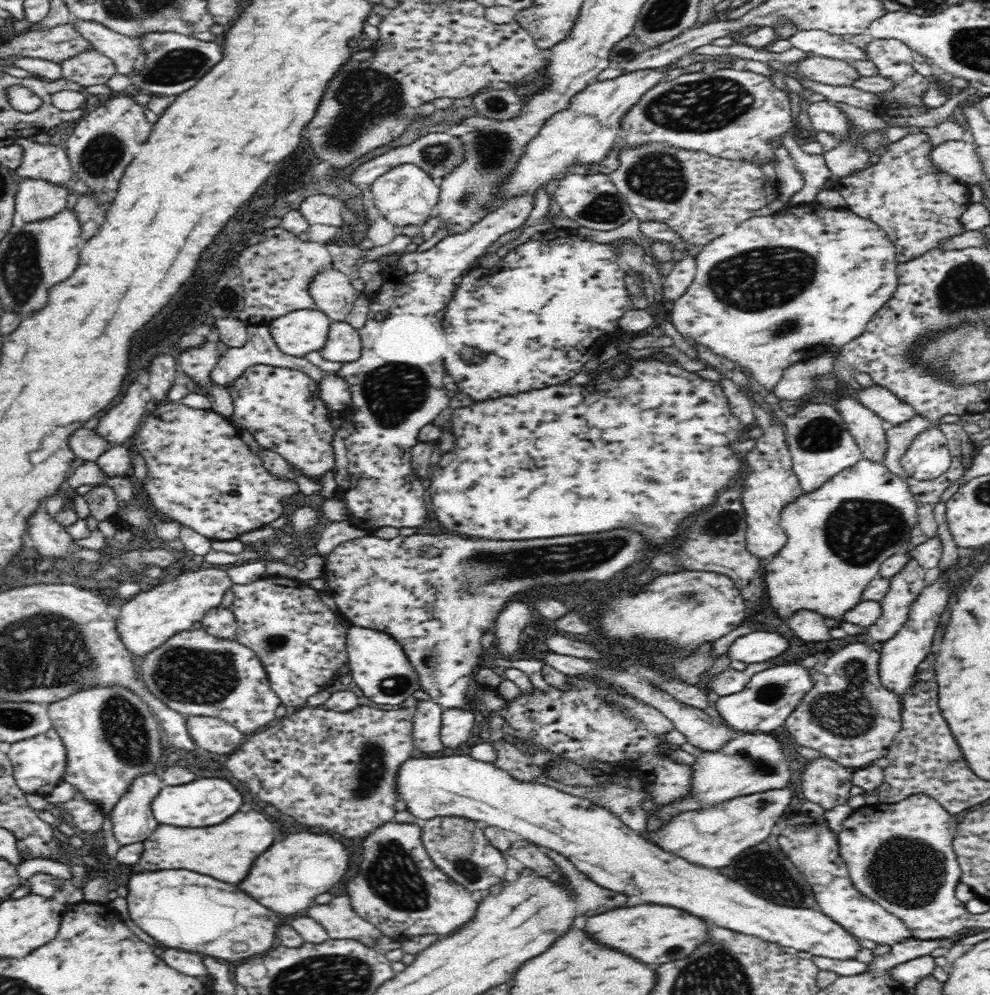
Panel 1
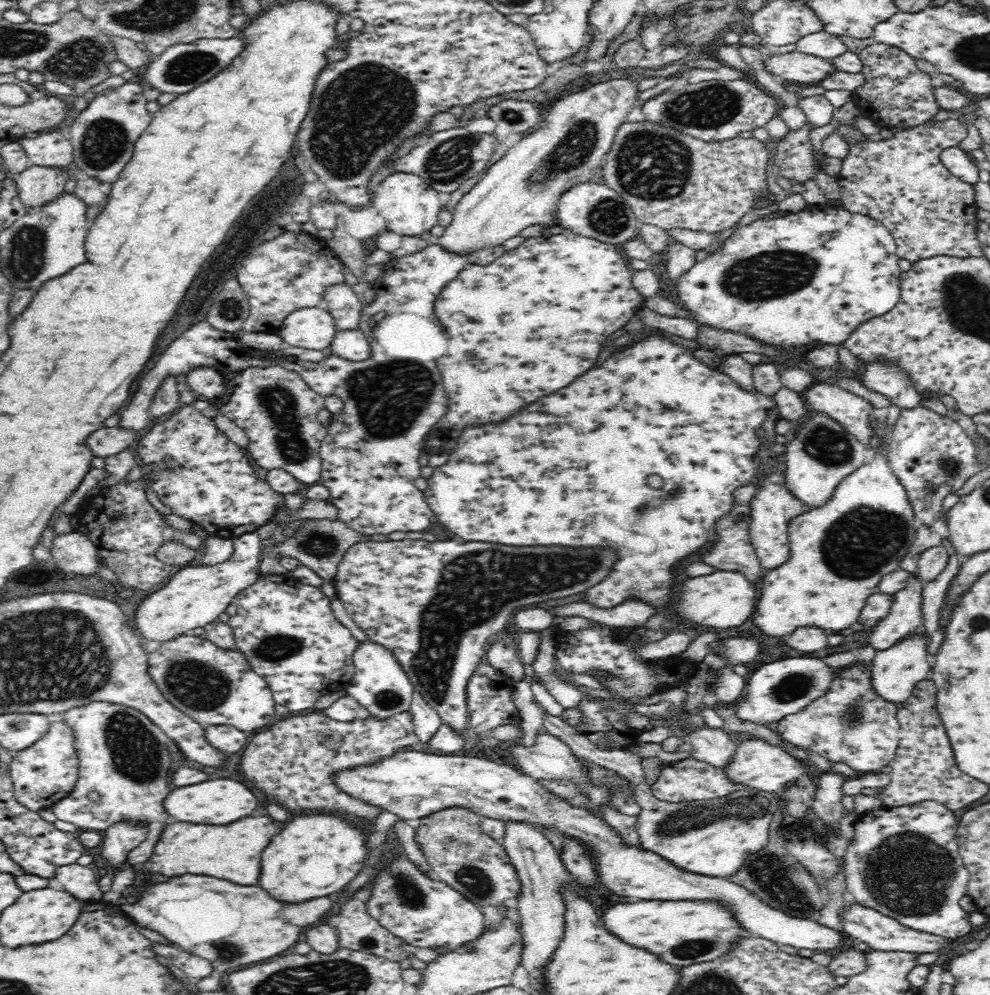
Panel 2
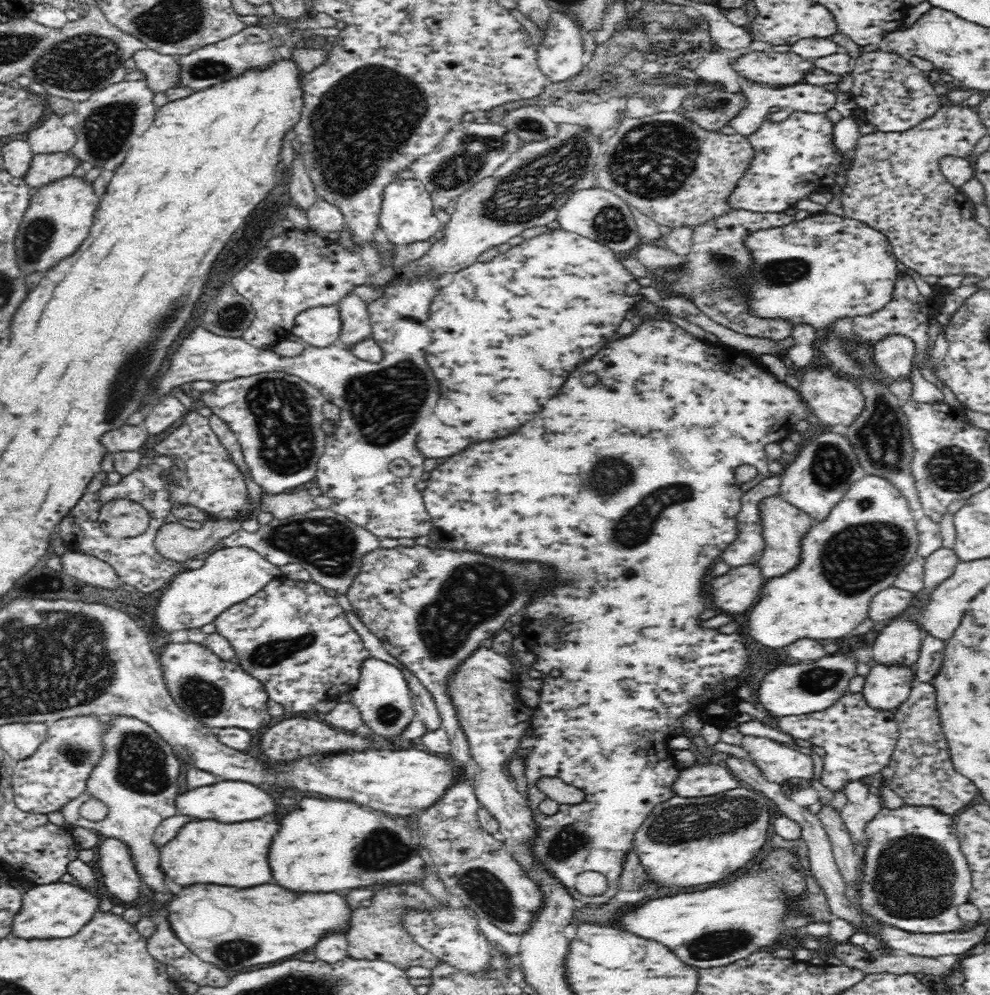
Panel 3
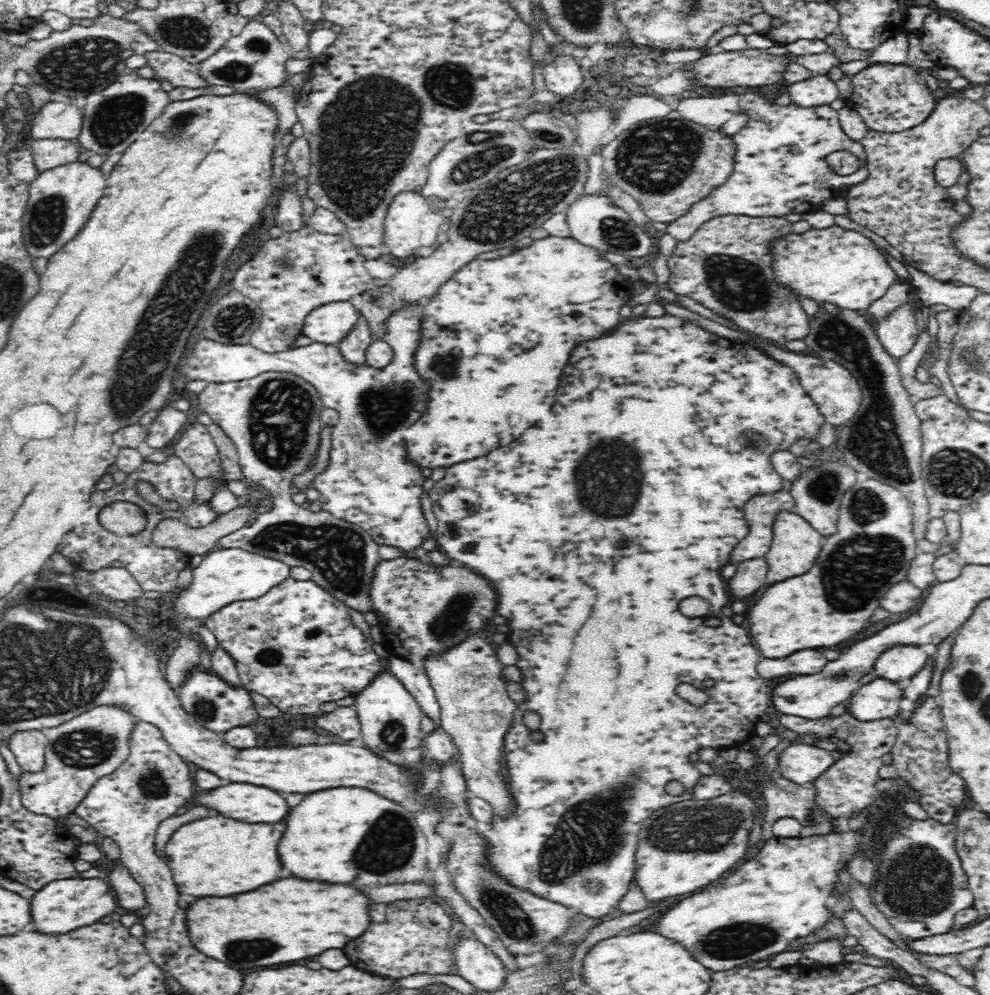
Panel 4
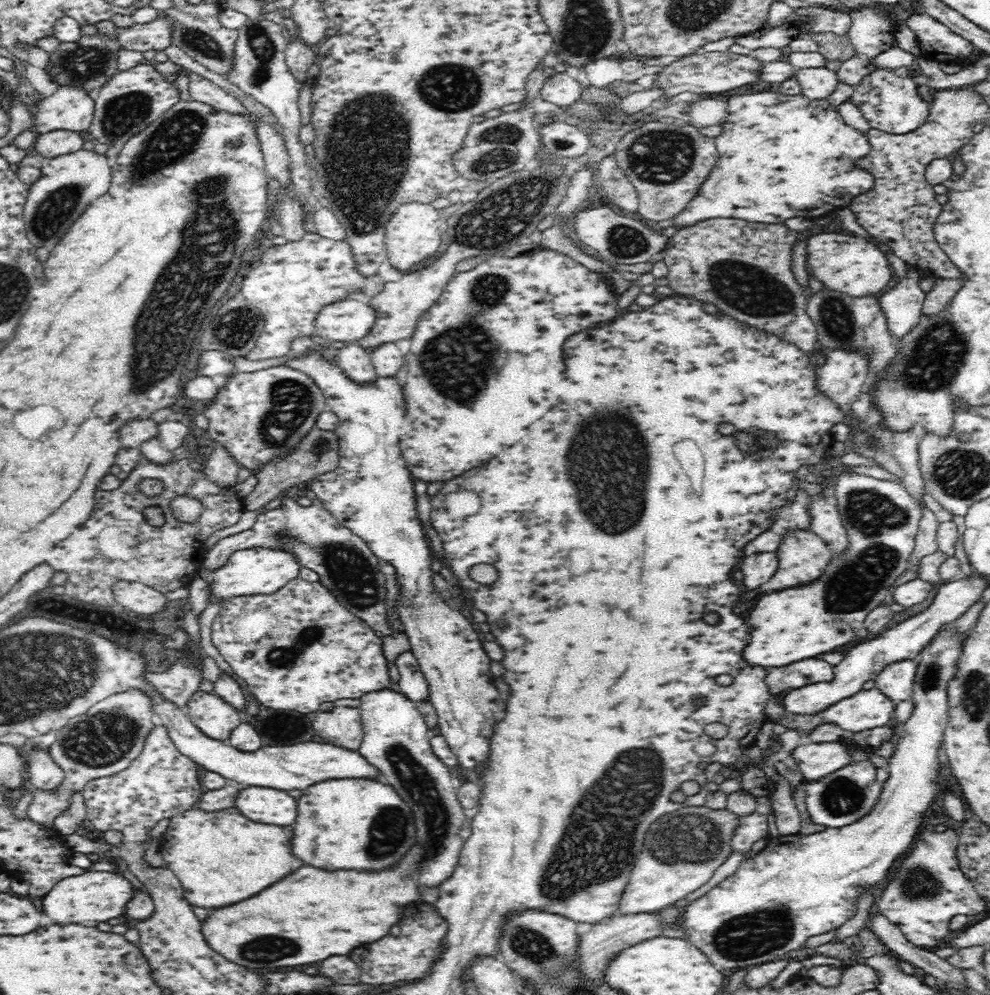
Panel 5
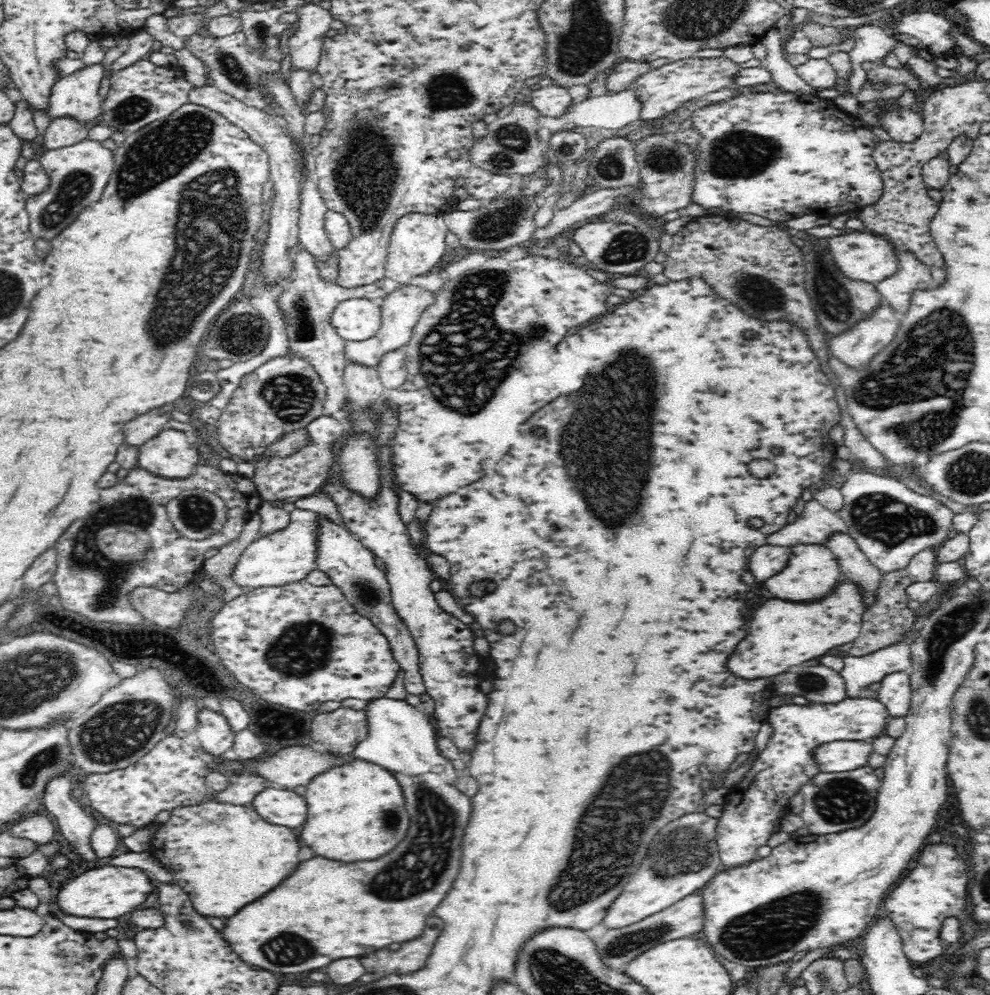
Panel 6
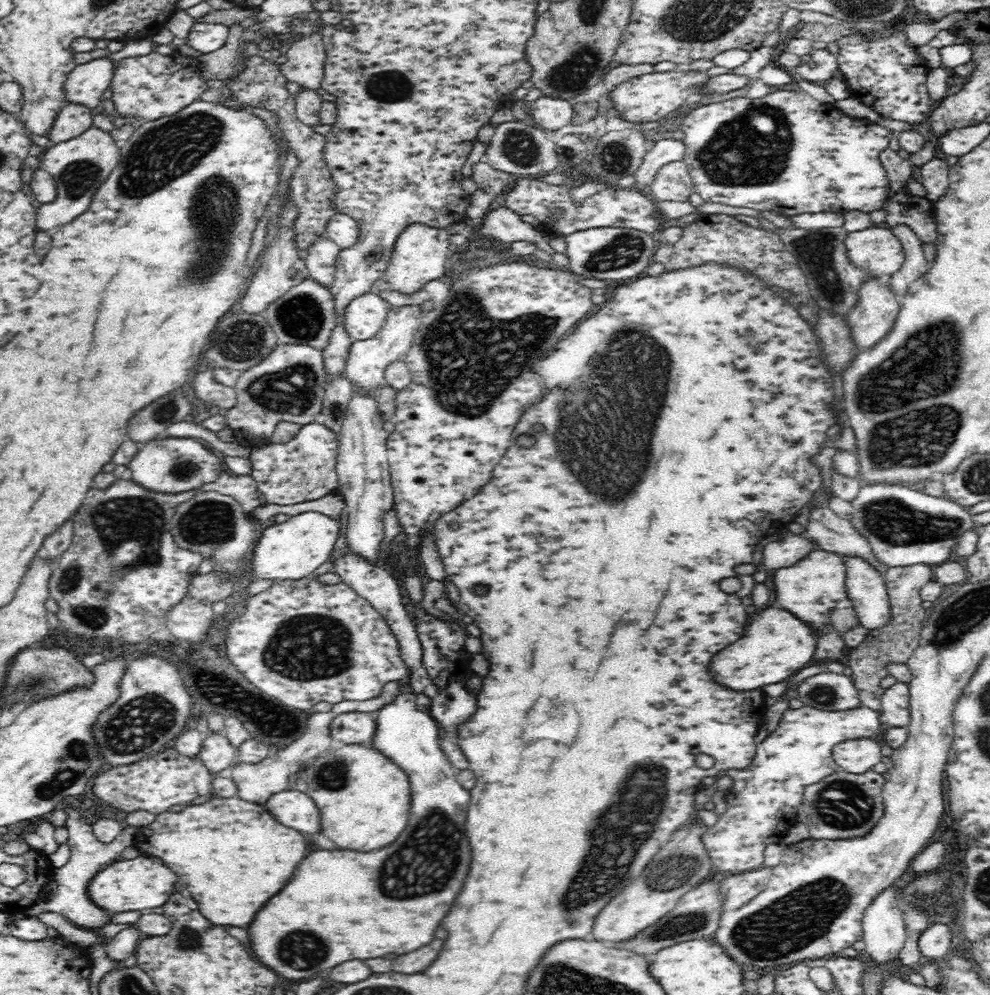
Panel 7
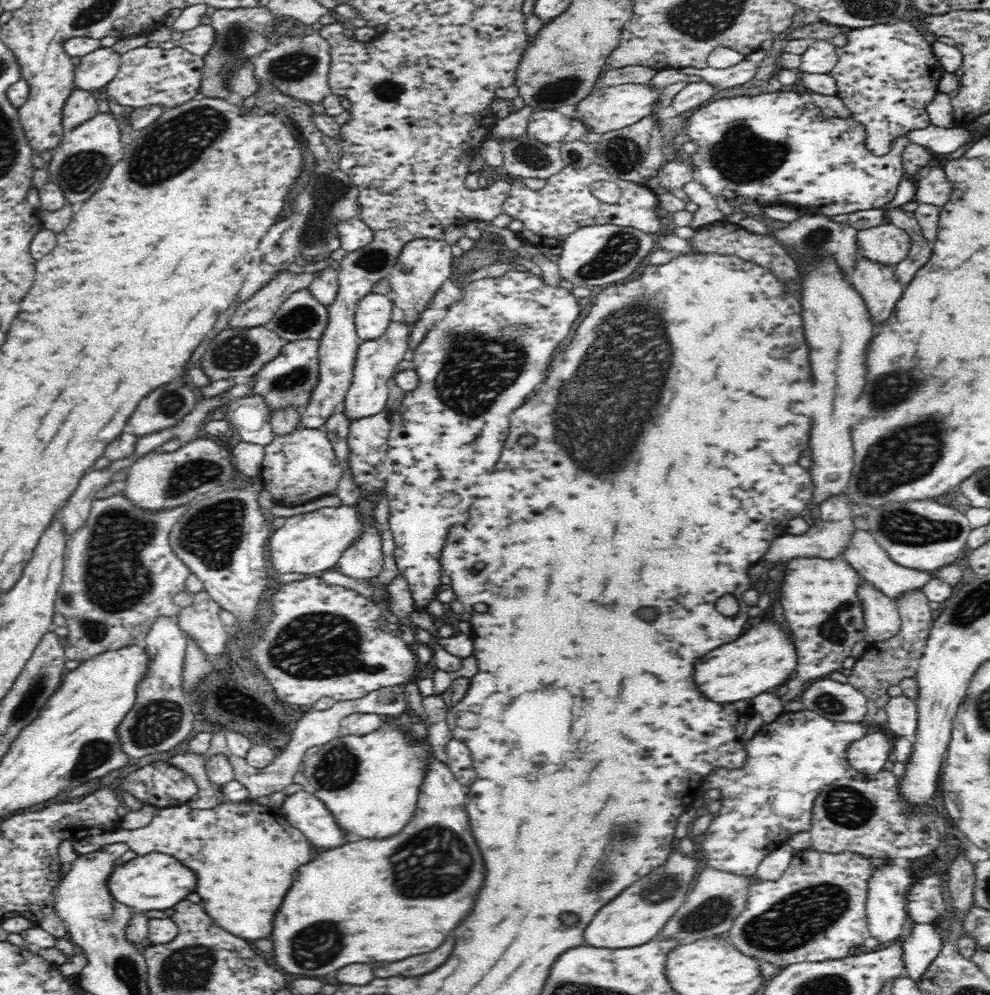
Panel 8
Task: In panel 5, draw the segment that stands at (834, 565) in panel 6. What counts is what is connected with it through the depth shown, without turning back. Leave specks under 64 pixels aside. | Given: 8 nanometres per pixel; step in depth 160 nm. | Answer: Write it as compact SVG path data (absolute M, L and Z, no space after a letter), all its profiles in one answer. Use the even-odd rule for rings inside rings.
M792 528L786 530L782 534L782 541L776 550L778 556L778 570L772 576L772 580L768 580L768 584L762 584L760 588L748 591L743 595L745 602L752 600L762 592L774 592L774 590L784 590L784 588L792 588L792 586L800 586L806 582L816 580L822 570L826 568L826 564L830 562L833 552L817 534L814 534L809 528Z

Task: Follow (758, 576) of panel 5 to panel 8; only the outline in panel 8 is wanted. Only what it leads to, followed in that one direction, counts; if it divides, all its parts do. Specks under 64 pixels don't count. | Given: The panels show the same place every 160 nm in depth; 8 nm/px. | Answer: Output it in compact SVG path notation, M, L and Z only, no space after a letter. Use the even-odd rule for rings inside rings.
M833 495L827 497L820 502L820 519L816 526L801 535L782 534L780 538L776 538L768 550L768 554L764 554L763 559L767 562L786 562L792 558L836 558L842 553L850 544L852 538L852 530L854 524L852 523L853 513L849 508L849 503L846 502L842 495Z

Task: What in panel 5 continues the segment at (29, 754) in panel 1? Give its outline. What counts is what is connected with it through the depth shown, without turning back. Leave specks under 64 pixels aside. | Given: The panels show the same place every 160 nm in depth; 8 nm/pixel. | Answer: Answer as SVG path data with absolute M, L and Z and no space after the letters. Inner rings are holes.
M136 689L109 696L89 708L88 712L75 716L66 726L55 731L56 739L47 748L52 760L63 770L64 780L52 790L31 787L32 800L26 811L27 818L53 828L54 818L68 810L73 794L82 792L91 780L111 776L128 768L140 754L148 732L157 724L150 697Z

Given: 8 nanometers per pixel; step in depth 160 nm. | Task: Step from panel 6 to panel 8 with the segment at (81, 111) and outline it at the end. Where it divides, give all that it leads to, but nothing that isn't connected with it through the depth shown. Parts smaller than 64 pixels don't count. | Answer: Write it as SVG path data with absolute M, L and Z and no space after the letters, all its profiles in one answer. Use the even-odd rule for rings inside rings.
M100 47L84 55L75 68L74 88L92 93L114 81L120 69L120 55L112 47Z

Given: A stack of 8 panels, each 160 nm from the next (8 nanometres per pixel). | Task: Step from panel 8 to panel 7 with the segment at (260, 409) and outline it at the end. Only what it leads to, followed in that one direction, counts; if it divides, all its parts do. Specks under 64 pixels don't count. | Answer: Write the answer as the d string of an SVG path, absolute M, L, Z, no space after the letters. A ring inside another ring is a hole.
M212 368L198 372L191 384L191 394L199 403L209 406L216 405L222 408L232 408L236 404L234 387L216 381Z

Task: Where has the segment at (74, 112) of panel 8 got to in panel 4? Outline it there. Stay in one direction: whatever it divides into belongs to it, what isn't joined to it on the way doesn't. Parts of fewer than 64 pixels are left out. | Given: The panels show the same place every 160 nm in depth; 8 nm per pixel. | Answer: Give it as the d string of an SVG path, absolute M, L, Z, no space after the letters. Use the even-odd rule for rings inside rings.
M68 139L29 140L27 147L32 152L39 173L60 165L70 164L76 161L82 152L76 140Z

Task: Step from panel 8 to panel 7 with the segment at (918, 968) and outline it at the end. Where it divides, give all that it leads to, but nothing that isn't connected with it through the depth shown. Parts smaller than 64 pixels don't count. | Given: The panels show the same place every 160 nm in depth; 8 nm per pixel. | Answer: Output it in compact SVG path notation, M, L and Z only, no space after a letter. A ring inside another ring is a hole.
M945 923L930 925L921 935L918 941L920 952L930 963L940 964L944 957L955 946L950 927Z

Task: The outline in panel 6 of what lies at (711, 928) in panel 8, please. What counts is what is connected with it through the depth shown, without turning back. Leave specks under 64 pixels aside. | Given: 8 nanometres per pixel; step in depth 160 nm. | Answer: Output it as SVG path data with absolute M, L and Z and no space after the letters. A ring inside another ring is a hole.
M700 893L689 894L682 900L676 901L668 908L642 918L640 922L629 924L622 928L608 928L604 934L591 937L596 953L600 955L603 964L611 970L622 973L630 960L634 960L638 954L650 950L652 946L676 938L686 938L700 935L704 928L704 911L702 911L702 895Z

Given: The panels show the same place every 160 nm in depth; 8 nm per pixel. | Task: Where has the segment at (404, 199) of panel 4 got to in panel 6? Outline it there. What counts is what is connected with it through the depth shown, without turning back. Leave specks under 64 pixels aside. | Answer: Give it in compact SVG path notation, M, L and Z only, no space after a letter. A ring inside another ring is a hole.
M408 212L396 220L385 262L385 278L392 279L400 285L408 285L414 276L430 273L430 270L440 262L447 247L444 237L448 231L442 213L424 214L423 212Z

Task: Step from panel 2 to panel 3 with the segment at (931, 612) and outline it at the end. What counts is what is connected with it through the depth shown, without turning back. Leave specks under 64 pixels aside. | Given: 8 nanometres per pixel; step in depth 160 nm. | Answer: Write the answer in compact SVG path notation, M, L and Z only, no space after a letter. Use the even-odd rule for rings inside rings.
M926 633L920 644L919 658L914 664L915 681L930 682L942 666L945 641Z

